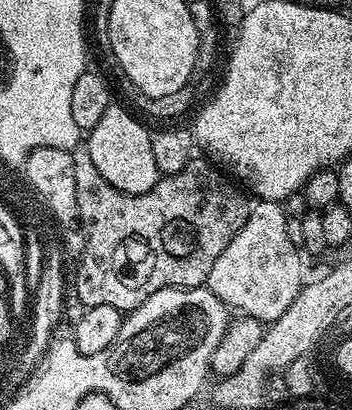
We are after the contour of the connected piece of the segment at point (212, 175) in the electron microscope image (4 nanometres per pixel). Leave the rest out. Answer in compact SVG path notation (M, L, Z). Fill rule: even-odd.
M87 144L77 145L72 150L72 158L74 187L78 190L78 221L82 229L84 225L84 250L76 265L76 297L84 307L114 307L131 311L150 299L150 295L169 287L201 288L207 282L214 263L218 263L218 255L230 247L230 239L242 231L252 210L245 190L233 184L208 159L193 159L181 173L161 176L150 191L123 193L98 175L98 167L94 167L94 159L90 159Z

